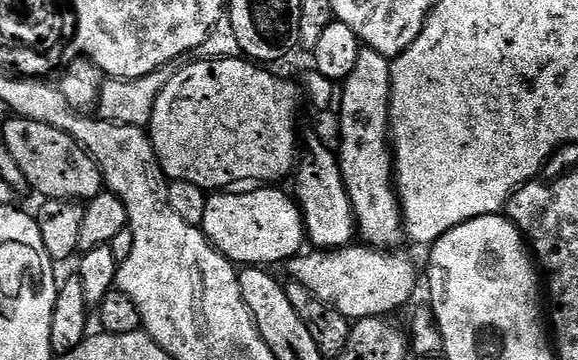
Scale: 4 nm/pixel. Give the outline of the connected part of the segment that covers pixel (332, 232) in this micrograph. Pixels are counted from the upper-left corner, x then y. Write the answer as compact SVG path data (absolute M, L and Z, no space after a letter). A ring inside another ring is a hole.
M318 138L312 139L307 146L305 143L293 182L293 193L302 212L302 225L306 228L309 245L311 242L311 247L319 250L340 250L351 245L356 238L356 223L352 204L348 200L348 188L344 188L337 153L331 147L329 150Z

